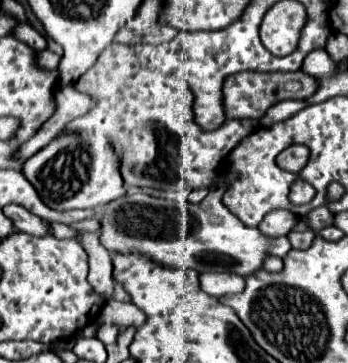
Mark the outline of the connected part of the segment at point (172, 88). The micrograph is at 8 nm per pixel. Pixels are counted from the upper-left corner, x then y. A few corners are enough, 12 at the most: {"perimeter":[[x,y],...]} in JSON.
{"perimeter":[[112,43],[76,81],[128,187],[210,187],[258,127],[200,129],[194,93]]}

